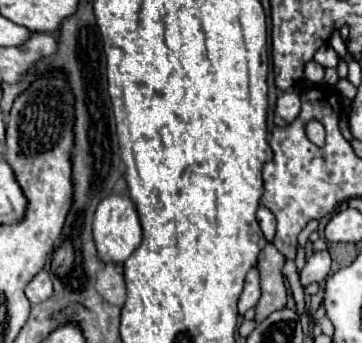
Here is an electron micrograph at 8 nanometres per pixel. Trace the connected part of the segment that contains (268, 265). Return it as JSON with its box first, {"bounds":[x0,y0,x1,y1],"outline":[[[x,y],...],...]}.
{"bounds":[254,244,286,322],"outline":[[[266,244],[258,256],[262,296],[256,304],[256,316],[254,316],[256,322],[262,322],[274,310],[282,310],[286,306],[286,286],[282,278],[284,260],[286,258],[272,244]]]}

